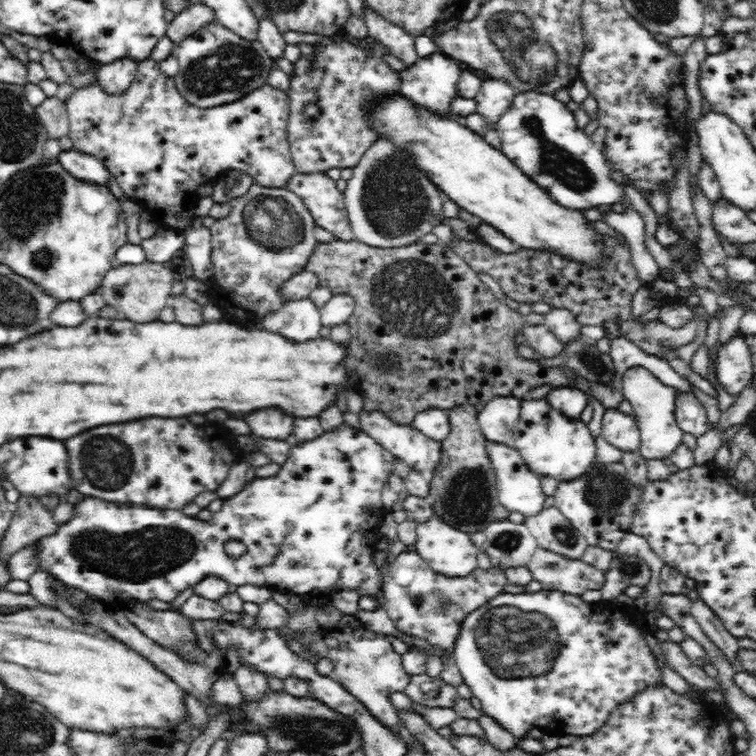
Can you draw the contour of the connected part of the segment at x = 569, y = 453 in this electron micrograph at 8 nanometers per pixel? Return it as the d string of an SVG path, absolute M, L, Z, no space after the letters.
M524 398L520 406L516 424L513 424L512 447L522 455L532 472L537 475L548 475L558 482L568 481L582 476L582 473L596 461L595 438L581 419L572 419L555 410L545 398Z

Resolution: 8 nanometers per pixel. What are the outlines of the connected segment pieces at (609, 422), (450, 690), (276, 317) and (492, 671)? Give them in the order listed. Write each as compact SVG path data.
M606 409L602 418L601 435L606 442L622 452L638 452L641 445L636 420L619 409Z
M426 673L411 676L404 692L412 702L429 707L453 708L460 698L456 686Z
M306 298L287 301L279 309L266 313L259 326L296 344L304 344L319 337L323 324L319 308Z
M541 590L541 591L540 591L540 592L534 592L534 593L522 593L522 594L510 594L510 592L504 592L504 593L498 593L498 594L497 594L497 595L496 595L496 596L495 596L495 597L494 597L494 598L492 598L492 599L490 599L490 600L489 600L489 601L490 601L490 602L488 602L488 604L486 604L486 605L484 605L484 606L483 606L483 607L482 607L482 608L478 608L478 609L476 609L476 610L474 610L474 612L469 612L469 613L468 613L468 616L466 616L466 618L464 618L464 620L462 620L462 624L460 624L460 627L459 627L459 631L458 631L458 632L457 632L457 637L456 637L456 640L455 640L455 642L454 642L454 644L453 644L453 657L454 657L454 658L455 658L455 663L456 663L456 664L457 664L457 667L458 667L458 670L459 670L459 671L460 671L460 672L461 672L461 676L462 676L462 679L463 679L463 683L465 683L465 684L466 684L466 685L468 685L468 687L470 687L470 689L471 689L471 690L472 690L472 695L473 695L473 696L476 696L476 698L479 698L479 699L480 699L480 702L481 702L481 704L482 704L482 708L481 708L481 710L482 710L482 712L483 712L483 713L486 713L486 715L488 715L488 716L490 716L490 717L492 717L492 719L494 719L494 720L496 720L496 722L498 722L498 724L500 724L500 727L504 727L504 729L506 729L506 731L510 731L510 735L512 735L512 737L514 737L514 742L516 742L516 747L517 747L517 742L518 742L518 741L519 741L519 740L520 740L520 739L521 739L521 738L522 738L522 737L525 737L525 736L526 736L526 735L527 735L527 734L528 734L528 731L529 731L529 730L530 730L530 729L531 729L531 728L539 728L539 726L540 726L540 722L542 722L542 718L548 718L548 720L552 720L552 718L558 718L558 716L560 716L560 718L562 718L562 720L564 720L564 722L566 722L566 732L564 732L564 733L563 733L563 734L566 734L566 735L576 735L576 736L577 736L577 737L582 737L582 736L590 736L590 735L592 735L592 734L594 734L594 733L595 733L595 732L598 732L598 731L599 731L599 730L600 730L600 728L603 728L603 727L604 727L604 724L606 724L606 723L607 723L607 720L608 720L608 718L610 718L610 716L611 716L611 713L612 713L612 712L613 712L613 711L615 711L615 710L616 710L616 708L618 708L618 707L619 707L619 706L620 706L620 705L621 705L621 704L624 704L624 703L625 703L625 702L628 702L628 700L630 700L630 699L631 699L631 698L632 698L632 697L633 697L633 696L634 696L634 695L636 695L636 694L639 694L639 693L640 693L640 692L641 692L641 691L644 691L644 690L645 690L645 689L646 689L646 688L649 688L649 687L652 687L652 686L656 686L656 687L660 687L660 686L661 686L661 685L662 685L662 684L663 684L663 680L662 680L662 670L660 670L660 668L658 668L658 664L656 664L656 658L654 658L654 654L652 654L652 652L650 652L650 648L648 648L648 644L646 644L646 634L648 634L648 626L646 626L646 624L644 624L644 614L640 614L640 612L638 612L638 614L634 614L634 608L632 608L632 606L630 606L630 618L628 618L628 614L626 614L626 612L624 612L624 610L622 610L622 608L620 608L620 606L618 606L618 604L616 604L616 602L610 602L610 600L608 600L608 602L606 602L606 604L604 604L604 602L598 602L598 604L588 604L588 602L584 602L584 600L582 600L582 598L578 598L578 596L576 596L576 595L573 595L573 594L566 594L566 593L564 593L564 592L559 592L559 591L556 591L556 590Z

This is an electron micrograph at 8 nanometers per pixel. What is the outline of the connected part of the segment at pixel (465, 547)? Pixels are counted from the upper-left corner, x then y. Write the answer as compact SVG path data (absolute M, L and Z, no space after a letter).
M431 518L426 522L418 523L416 528L416 553L435 572L448 577L468 577L478 567L478 546L470 539L467 532L460 532L456 528L450 528L448 524L442 522L440 518Z

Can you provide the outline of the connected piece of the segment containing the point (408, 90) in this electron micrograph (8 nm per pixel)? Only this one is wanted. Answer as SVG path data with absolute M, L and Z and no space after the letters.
M435 52L427 57L420 57L412 68L406 68L404 73L401 73L403 84L399 94L416 107L426 109L434 115L448 117L451 115L452 102L458 97L456 85L461 72L459 62L444 53Z

